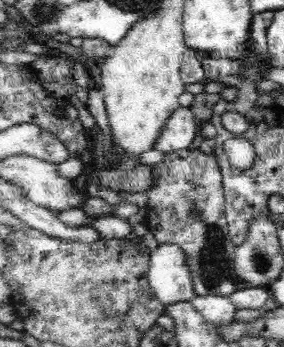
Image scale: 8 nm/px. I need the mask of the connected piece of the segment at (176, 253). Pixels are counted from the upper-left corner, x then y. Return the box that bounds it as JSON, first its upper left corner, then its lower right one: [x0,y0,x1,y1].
[146,244,195,307]

